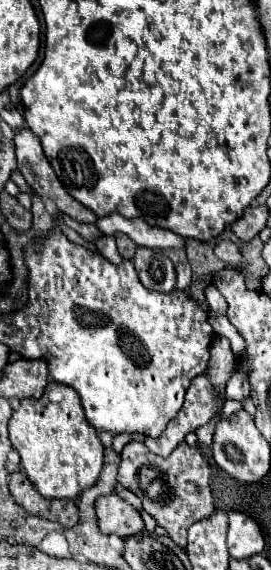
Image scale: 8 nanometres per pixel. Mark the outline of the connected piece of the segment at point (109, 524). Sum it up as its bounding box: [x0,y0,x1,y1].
[95,494,145,538]

